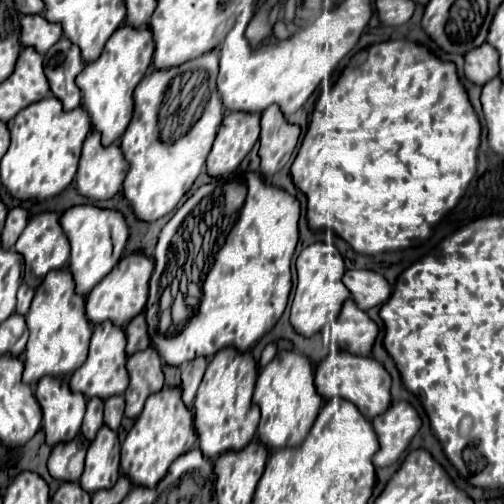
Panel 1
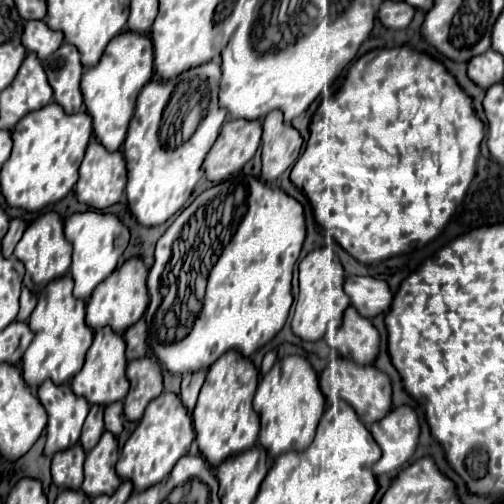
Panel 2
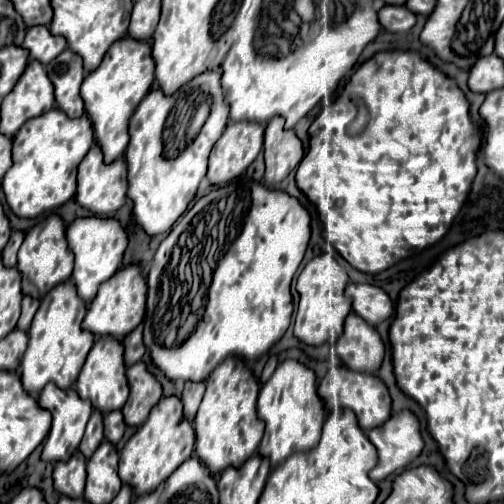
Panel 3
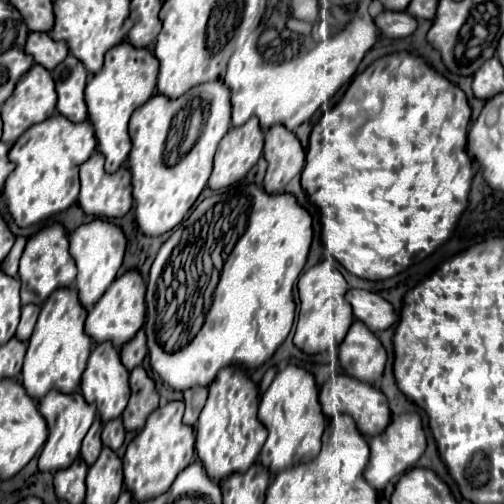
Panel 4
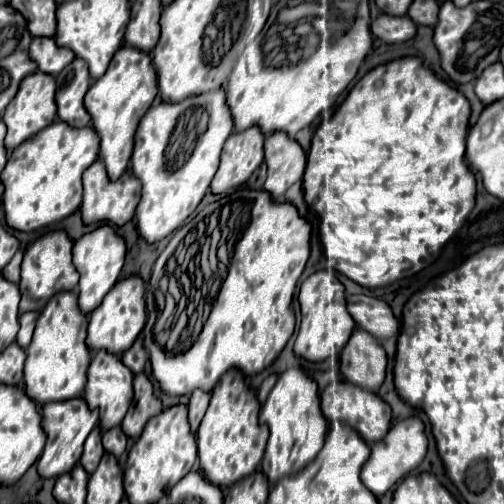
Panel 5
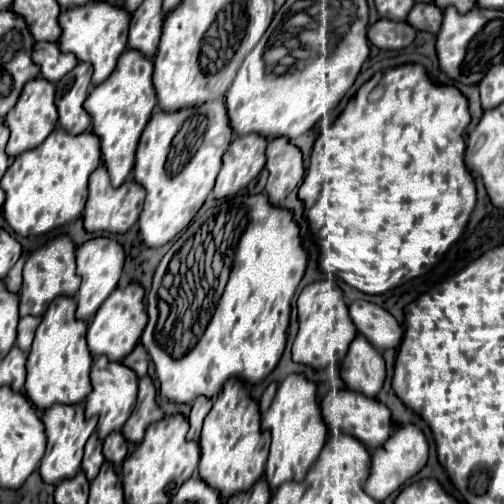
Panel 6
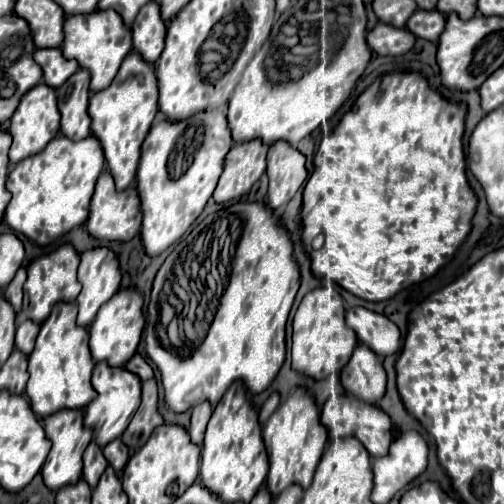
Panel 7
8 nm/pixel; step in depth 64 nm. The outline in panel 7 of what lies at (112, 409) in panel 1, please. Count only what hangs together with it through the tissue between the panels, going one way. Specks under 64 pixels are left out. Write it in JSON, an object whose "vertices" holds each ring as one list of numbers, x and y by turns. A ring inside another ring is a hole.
{"vertices":[[118,438,118,440,112,440,102,452,104,452,108,464,110,464,116,472,120,472,120,470,124,468,124,464,128,462,128,458,130,458,128,448,124,446,124,442,122,442,120,438]]}

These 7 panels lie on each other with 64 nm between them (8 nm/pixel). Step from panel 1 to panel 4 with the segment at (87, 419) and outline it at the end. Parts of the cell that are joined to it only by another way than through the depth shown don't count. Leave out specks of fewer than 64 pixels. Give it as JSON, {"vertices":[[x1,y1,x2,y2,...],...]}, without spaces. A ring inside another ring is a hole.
{"vertices":[[96,418,94,424,92,424,92,428,88,430,88,434,86,434,84,442,82,442,82,450,80,450,82,460,88,466,92,466,96,462,96,456,100,456,100,450,102,450,100,434,102,434,102,422,100,422,100,418]]}

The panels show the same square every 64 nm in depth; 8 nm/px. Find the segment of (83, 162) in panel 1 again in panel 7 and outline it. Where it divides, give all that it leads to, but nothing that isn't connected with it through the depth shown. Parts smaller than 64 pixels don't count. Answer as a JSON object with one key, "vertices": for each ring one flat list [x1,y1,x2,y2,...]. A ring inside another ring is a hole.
{"vertices":[[102,172,102,176,96,182,96,192,92,196,90,204,90,218,86,222,86,230,92,238,100,242,130,242,140,232,142,212,140,212,140,196,134,186,118,192,114,188,114,180,108,172]]}

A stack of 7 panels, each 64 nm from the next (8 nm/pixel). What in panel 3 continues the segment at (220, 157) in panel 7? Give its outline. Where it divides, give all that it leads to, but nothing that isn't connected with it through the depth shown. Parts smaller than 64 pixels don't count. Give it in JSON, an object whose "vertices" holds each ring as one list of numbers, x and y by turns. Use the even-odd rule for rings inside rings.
{"vertices":[[220,72,206,74,206,86,210,88,208,94,212,98,210,115,206,124,202,126,196,140,174,160,166,160,162,156,162,128,166,124,168,112,172,110,179,93,166,96,160,90,150,90,144,100,138,104,130,118,130,144,126,150,126,164,128,164,128,198,134,202,134,218,142,226,142,230,150,236,168,232,174,222,186,212,188,204,198,192,202,178,208,172,208,156,222,136,228,124,228,104,224,102,224,92,218,82]]}

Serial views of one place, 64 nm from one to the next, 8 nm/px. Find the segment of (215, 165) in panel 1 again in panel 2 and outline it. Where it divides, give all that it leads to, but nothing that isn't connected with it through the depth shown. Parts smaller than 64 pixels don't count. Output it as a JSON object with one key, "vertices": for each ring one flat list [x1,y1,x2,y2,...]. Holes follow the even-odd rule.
{"vertices":[[228,120,204,160,206,178,210,182,224,182,240,172,244,164,256,154,262,138,260,120]]}

